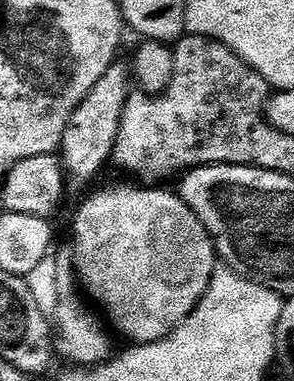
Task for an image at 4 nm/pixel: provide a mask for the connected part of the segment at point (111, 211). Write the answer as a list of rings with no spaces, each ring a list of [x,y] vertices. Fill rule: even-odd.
[[[108,186],[86,199],[76,214],[70,243],[79,289],[100,305],[99,313],[113,331],[116,329],[122,337],[129,338],[129,343],[141,346],[160,342],[174,333],[192,315],[218,269],[212,237],[206,232],[202,220],[198,220],[198,216],[194,216],[192,209],[180,199],[179,193],[160,190],[164,188],[148,189],[152,190]]]

